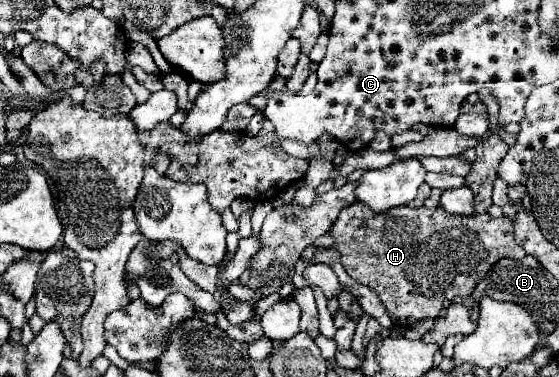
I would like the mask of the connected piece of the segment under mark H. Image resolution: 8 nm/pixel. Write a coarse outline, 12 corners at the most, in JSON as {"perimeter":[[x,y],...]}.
{"perimeter":[[345,207],[327,231],[395,325],[437,317],[501,257],[509,217]]}

